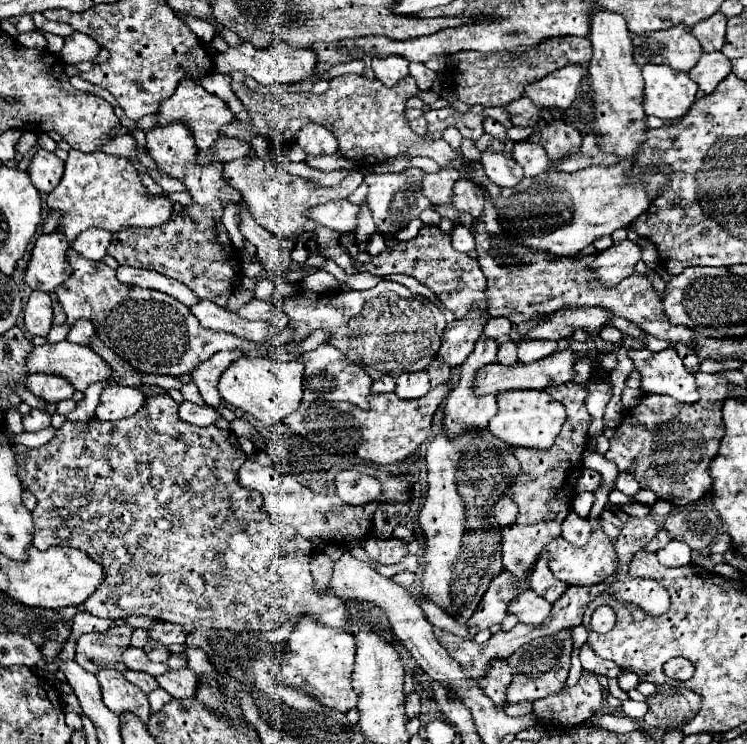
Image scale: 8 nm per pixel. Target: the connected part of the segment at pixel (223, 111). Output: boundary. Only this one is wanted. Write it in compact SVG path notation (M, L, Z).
M185 78L177 84L175 92L169 98L165 98L165 102L161 102L155 126L169 126L173 122L183 122L191 130L191 134L195 138L195 146L199 150L207 150L217 140L219 128L231 120L233 120L233 112L229 110L229 106L221 98L209 94L203 86L193 84L193 80Z

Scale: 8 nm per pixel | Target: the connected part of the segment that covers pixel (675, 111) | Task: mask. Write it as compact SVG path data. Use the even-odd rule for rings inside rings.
M645 64L645 114L657 116L665 122L677 120L687 114L691 108L695 94L699 90L697 82L689 78L689 72L673 70L671 66Z

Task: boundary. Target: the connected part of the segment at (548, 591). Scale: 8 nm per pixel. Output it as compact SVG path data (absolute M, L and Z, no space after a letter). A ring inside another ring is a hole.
M545 556L537 560L537 564L535 564L533 572L531 572L531 588L539 596L543 596L547 602L555 602L567 590L567 586L565 586L565 582L557 580L553 576L547 562L549 562L549 558L545 558Z

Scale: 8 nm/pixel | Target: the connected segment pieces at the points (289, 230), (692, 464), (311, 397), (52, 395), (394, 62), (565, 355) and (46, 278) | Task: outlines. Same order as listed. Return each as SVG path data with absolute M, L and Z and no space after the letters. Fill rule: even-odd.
M249 156L227 162L223 166L223 178L229 186L233 186L235 190L241 192L243 202L251 210L251 216L255 218L257 224L265 226L275 236L287 236L287 238L293 236L293 232L297 232L307 222L307 218L303 216L305 210L319 206L323 202L335 200L335 198L347 198L351 192L355 192L357 186L363 184L363 174L351 172L349 176L345 176L345 180L341 180L335 186L321 186L317 182L311 182L311 180L305 180L299 176L291 176L289 172L285 172L261 158L249 158Z
M701 371L695 373L695 380L703 397L695 404L683 404L669 396L657 396L657 394L643 396L639 406L629 410L623 422L617 426L615 436L611 438L611 448L605 454L605 458L613 460L619 466L619 470L633 474L633 478L639 482L641 488L653 490L659 500L671 502L675 506L685 506L689 502L695 502L711 490L713 480L709 476L709 462L717 454L719 442L723 438L721 408L723 408L723 400L727 398L729 382L723 376L719 376L719 373L707 374Z
M319 346L316 350L302 354L298 361L303 363L305 367L305 392L303 392L303 400L305 402L347 400L347 402L363 408L363 410L369 408L367 396L371 392L373 378L363 368L353 364L349 358L345 358L337 348L333 346Z
M29 374L27 386L35 396L45 398L49 404L67 400L75 392L71 382L65 382L65 378L57 378L57 374Z
M373 58L373 70L377 80L385 86L395 86L401 78L409 74L409 62L405 58Z
M571 350L565 352L555 352L549 354L547 358L541 358L533 364L513 364L513 366L503 366L503 364L489 364L483 366L481 370L477 370L477 386L475 386L475 394L477 396L485 396L485 394L497 394L497 392L505 392L505 390L545 390L547 386L557 386L557 384L565 384L573 378L573 364L577 358L583 356L575 356Z
M53 230L51 234L41 234L35 240L33 256L29 260L25 282L33 290L51 292L59 284L63 284L71 276L71 266L67 262L69 242L65 242L65 234L61 230Z

